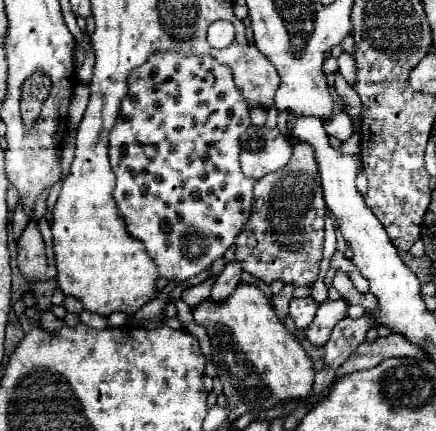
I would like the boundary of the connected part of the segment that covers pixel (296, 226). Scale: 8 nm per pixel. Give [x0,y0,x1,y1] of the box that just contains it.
[235,143,327,285]

